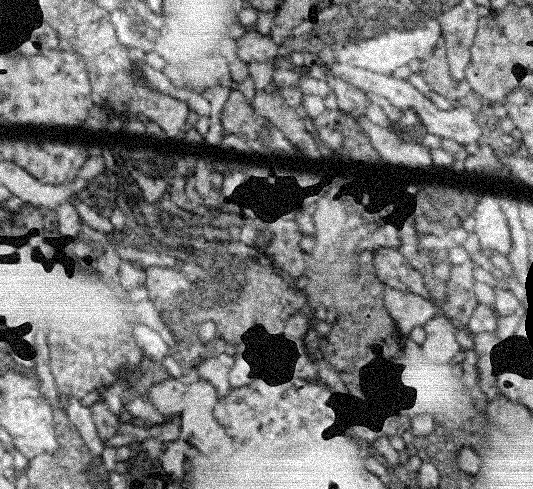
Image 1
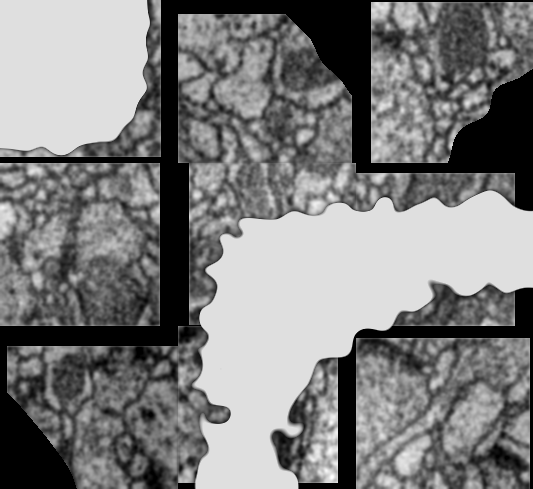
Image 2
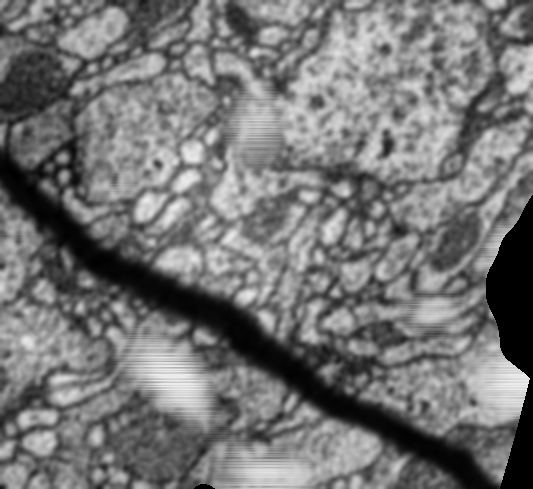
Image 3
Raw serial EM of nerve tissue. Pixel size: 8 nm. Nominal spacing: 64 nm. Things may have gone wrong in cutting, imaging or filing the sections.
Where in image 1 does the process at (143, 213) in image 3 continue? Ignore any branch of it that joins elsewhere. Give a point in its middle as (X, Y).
(128, 277)

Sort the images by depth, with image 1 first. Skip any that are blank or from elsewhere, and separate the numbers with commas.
1, 2, 3

